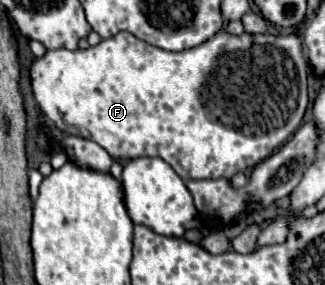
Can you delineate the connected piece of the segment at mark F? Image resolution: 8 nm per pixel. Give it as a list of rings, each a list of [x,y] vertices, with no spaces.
[[[120,31],[118,35],[100,41],[94,47],[88,49],[54,49],[54,51],[46,51],[42,57],[34,59],[32,67],[30,67],[30,83],[33,91],[34,99],[38,109],[44,113],[46,119],[50,119],[54,123],[54,127],[58,127],[62,133],[66,135],[78,135],[78,137],[86,137],[96,141],[100,147],[104,147],[114,159],[136,159],[136,157],[162,157],[184,181],[186,179],[230,179],[232,175],[236,175],[238,171],[248,173],[250,169],[254,169],[260,161],[264,161],[274,149],[278,149],[284,141],[288,141],[292,137],[292,133],[298,129],[298,125],[302,123],[302,117],[306,113],[308,107],[308,91],[306,91],[306,59],[302,55],[302,43],[296,35],[228,35],[226,31],[218,31],[212,39],[204,41],[198,47],[192,49],[184,49],[178,53],[172,51],[164,51],[160,47],[154,47],[138,37],[134,37],[128,31]]]

